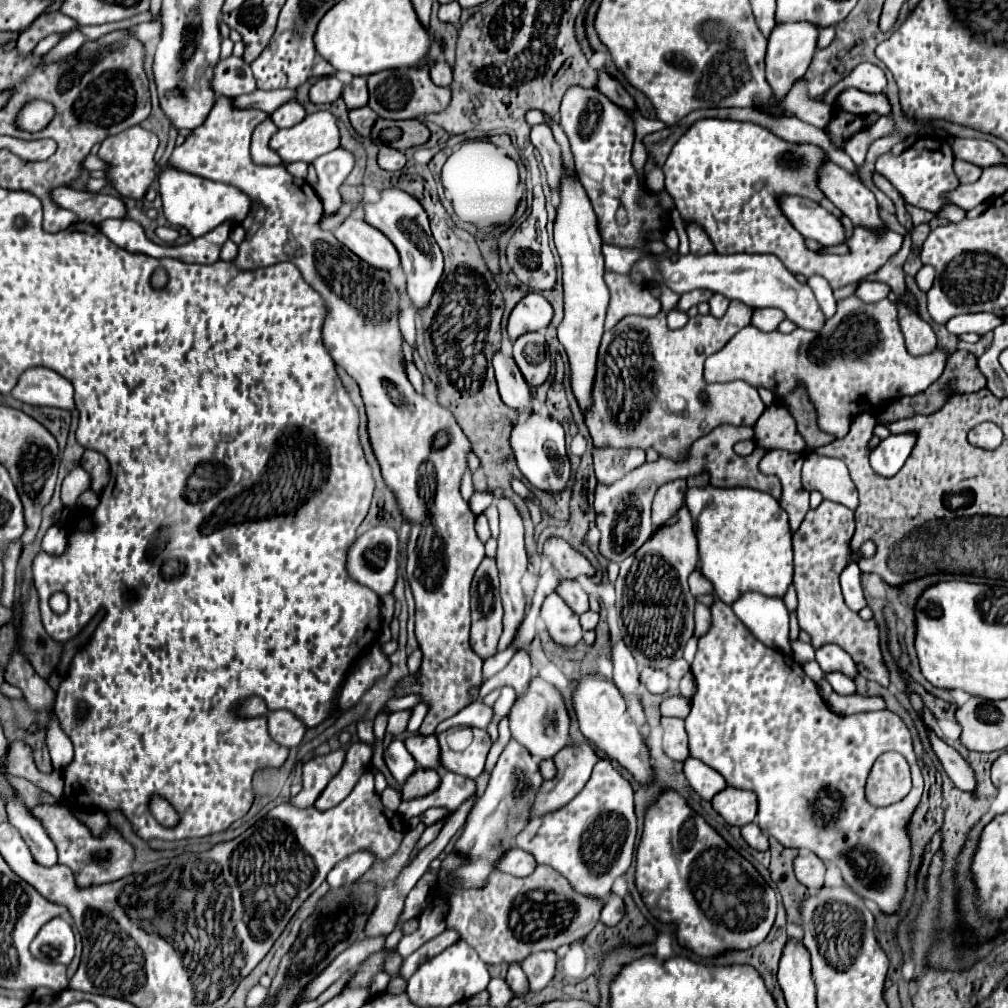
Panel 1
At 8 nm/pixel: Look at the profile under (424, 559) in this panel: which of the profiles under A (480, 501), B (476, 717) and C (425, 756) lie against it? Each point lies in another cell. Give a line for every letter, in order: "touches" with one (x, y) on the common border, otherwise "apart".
A: touches (471, 510)
B: touches (452, 715)
C: touches (427, 735)

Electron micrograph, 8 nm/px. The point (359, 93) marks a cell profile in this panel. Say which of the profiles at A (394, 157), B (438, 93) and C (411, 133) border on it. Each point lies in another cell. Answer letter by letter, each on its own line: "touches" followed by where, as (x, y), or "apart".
A: apart
B: touches (367, 91)
C: apart

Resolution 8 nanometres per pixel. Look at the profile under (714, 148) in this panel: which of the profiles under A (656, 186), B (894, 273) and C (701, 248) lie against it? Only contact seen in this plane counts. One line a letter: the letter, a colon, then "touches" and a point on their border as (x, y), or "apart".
A: touches (664, 178)
B: touches (888, 259)
C: touches (704, 230)

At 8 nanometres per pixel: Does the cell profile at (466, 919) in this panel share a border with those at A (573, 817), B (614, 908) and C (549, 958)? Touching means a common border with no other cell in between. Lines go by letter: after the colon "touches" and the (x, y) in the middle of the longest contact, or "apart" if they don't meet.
A: touches (569, 882)
B: touches (600, 910)
C: touches (528, 956)

